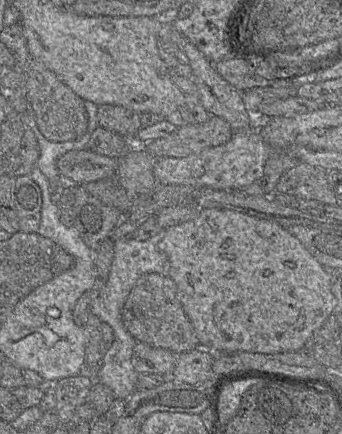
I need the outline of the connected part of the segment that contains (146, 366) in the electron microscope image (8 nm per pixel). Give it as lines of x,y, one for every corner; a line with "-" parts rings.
137,342
133,349
131,363
139,374
157,374
171,377
176,358
177,355
169,350

